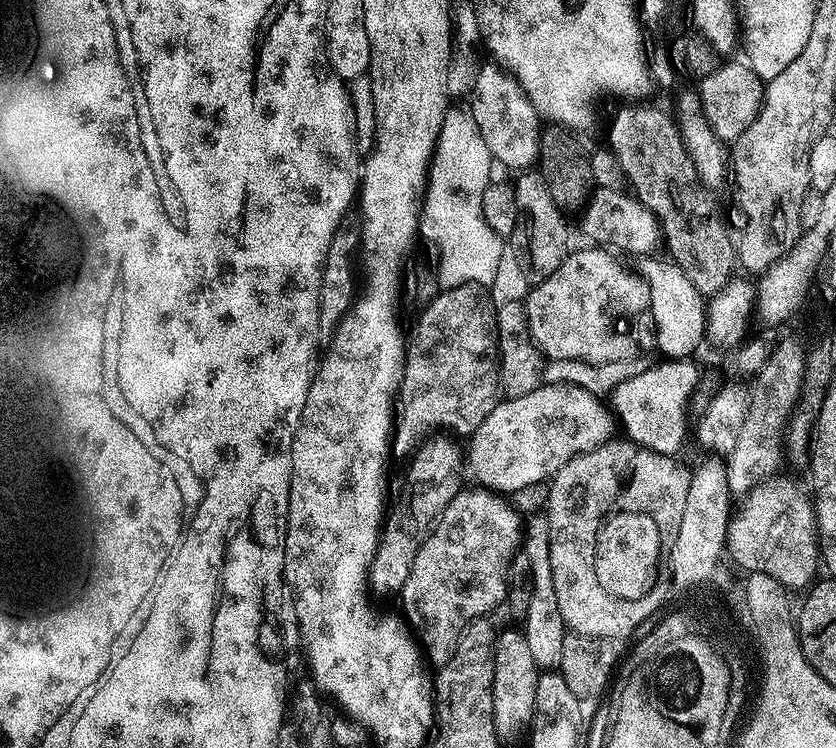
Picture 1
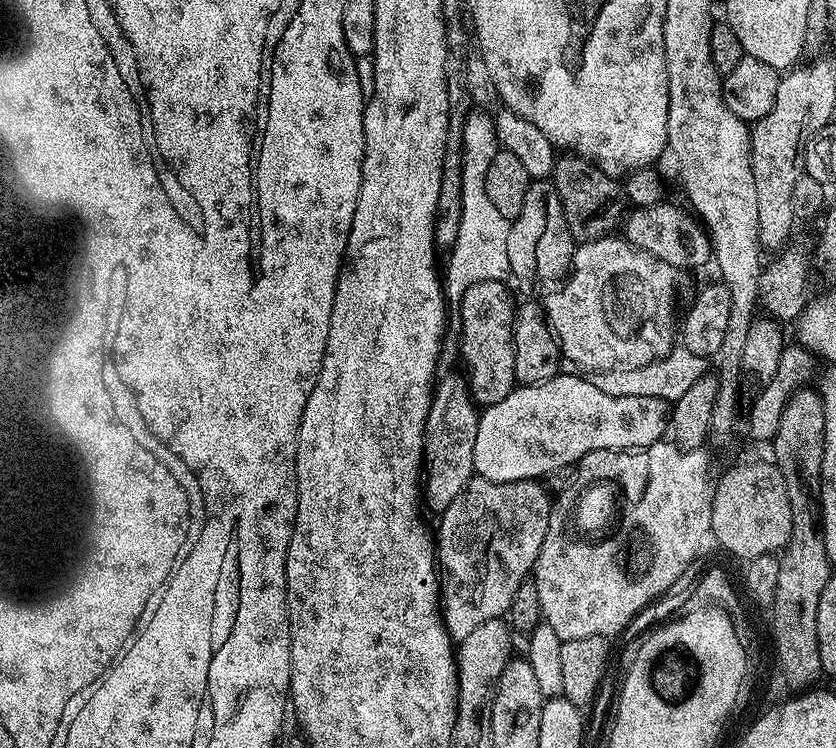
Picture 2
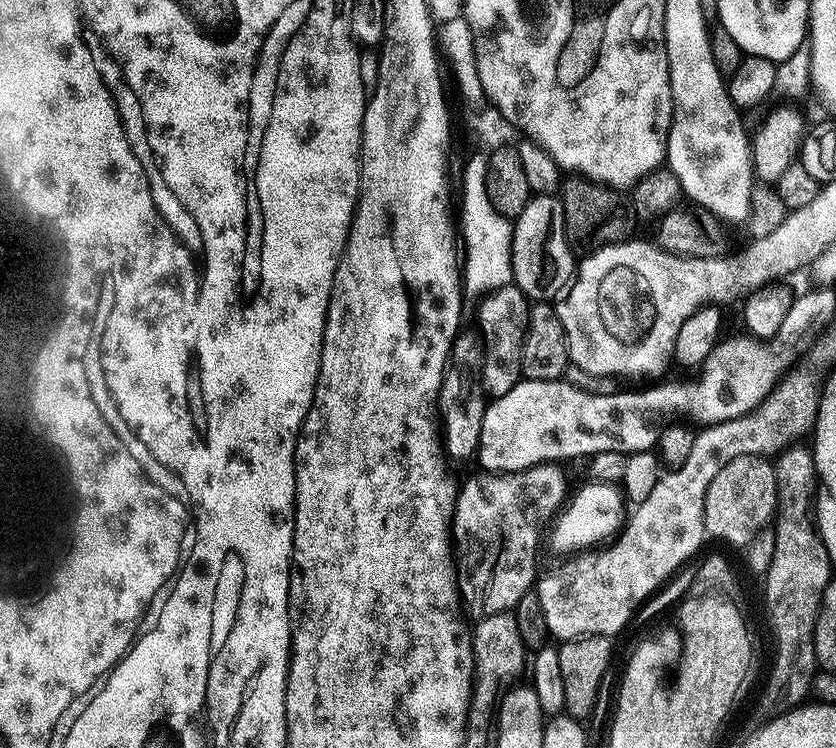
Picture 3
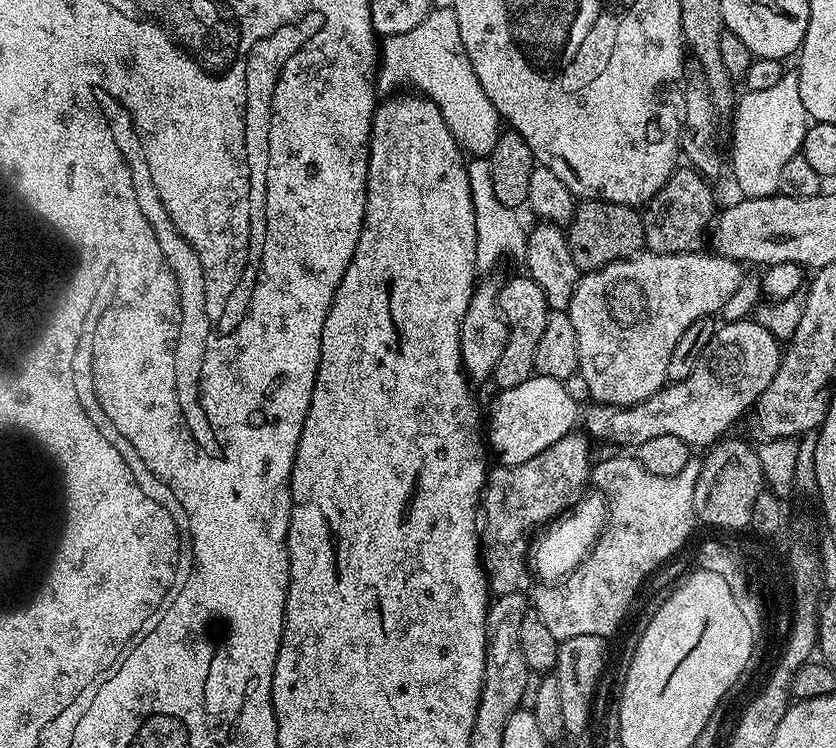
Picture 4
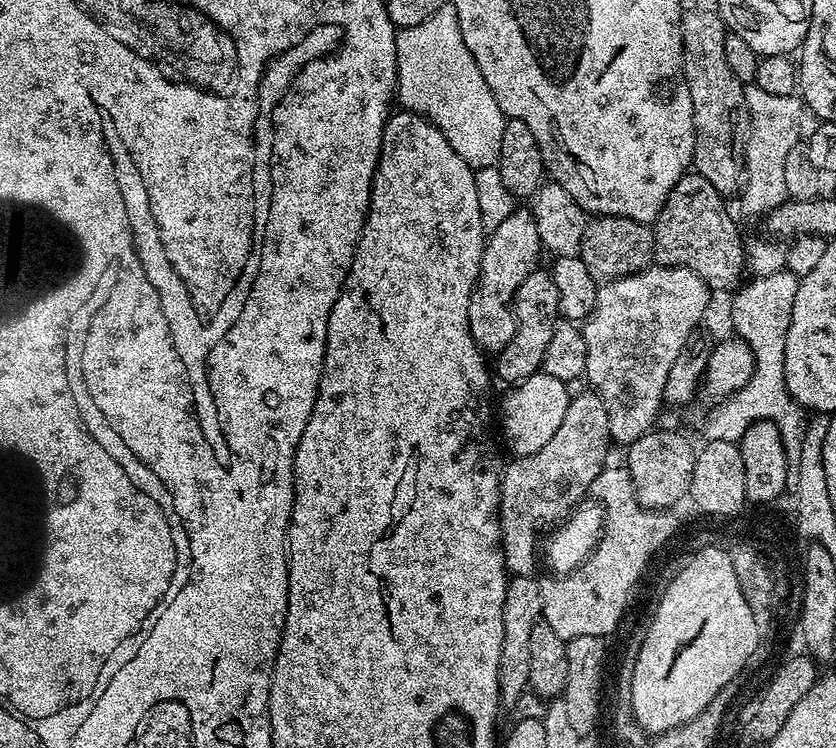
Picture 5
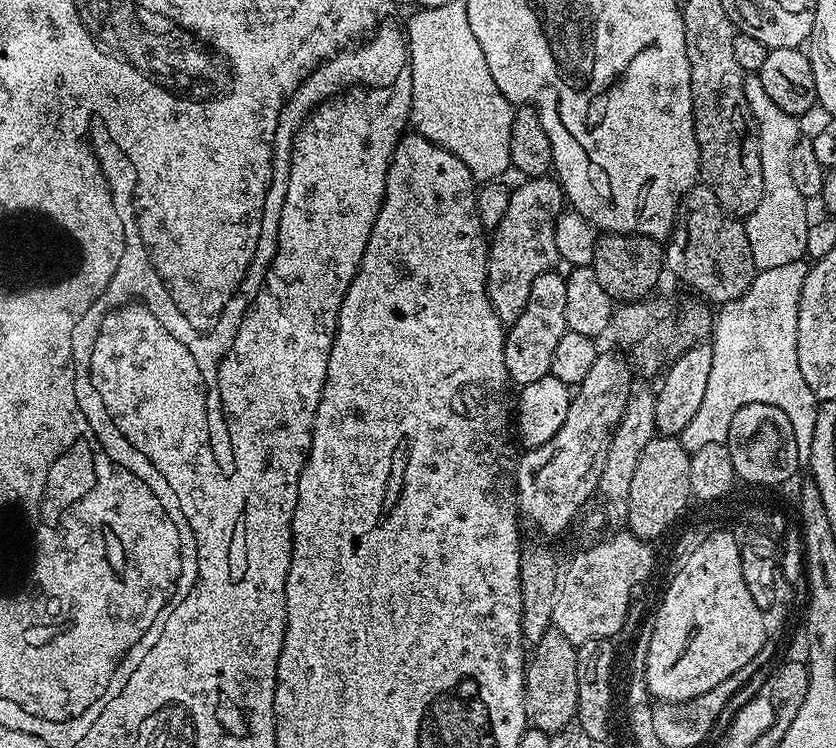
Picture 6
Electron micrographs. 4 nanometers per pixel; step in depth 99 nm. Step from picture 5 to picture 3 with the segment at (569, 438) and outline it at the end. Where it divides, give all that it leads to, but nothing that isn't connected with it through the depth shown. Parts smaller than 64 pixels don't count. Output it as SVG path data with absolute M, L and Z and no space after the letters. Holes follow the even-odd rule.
M553 462L521 472L480 470L477 476L459 485L452 539L458 557L457 583L462 604L469 613L473 612L473 617L511 612L525 594L533 591L538 579L536 551L540 548L540 531L549 527L570 492L560 468L563 467Z

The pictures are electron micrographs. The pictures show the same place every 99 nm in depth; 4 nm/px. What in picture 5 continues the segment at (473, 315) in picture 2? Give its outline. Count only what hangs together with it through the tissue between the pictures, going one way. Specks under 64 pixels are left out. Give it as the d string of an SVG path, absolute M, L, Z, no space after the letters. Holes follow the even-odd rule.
M537 270L522 278L522 286L518 286L514 301L516 313L516 329L514 338L506 342L506 346L495 357L494 372L508 383L508 386L521 384L526 378L541 371L542 358L546 358L546 346L553 336L558 321L561 319L558 306L558 286L554 286L551 271ZM500 375L500 376L499 376Z

